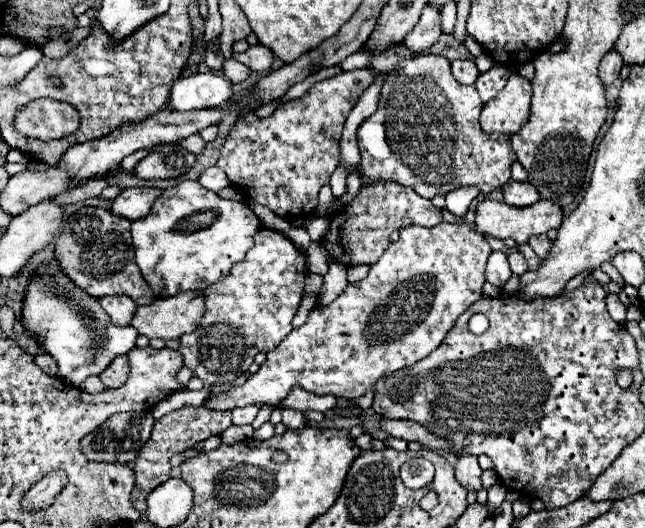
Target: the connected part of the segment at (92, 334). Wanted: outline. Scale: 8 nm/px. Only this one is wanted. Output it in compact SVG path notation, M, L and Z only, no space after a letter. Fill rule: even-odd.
M56 260L40 264L34 280L26 290L22 310L26 330L36 342L58 362L58 376L74 386L80 386L88 376L100 374L116 356L130 352L136 346L138 332L132 326L114 326L108 316L100 312L100 304L92 296L84 296L72 282L60 272Z

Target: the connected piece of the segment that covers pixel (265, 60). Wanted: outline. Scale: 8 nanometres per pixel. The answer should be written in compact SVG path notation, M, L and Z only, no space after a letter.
M256 44L256 46L250 46L244 54L234 54L234 58L242 64L246 64L250 70L254 72L266 72L270 70L272 66L272 60L274 60L274 54L270 48L262 46L262 44Z

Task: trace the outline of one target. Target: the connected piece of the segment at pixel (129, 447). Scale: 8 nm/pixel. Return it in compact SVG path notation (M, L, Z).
M128 412L128 414L116 414L112 418L108 418L104 424L100 424L94 432L90 432L88 436L84 436L80 440L80 450L88 460L94 462L118 462L122 466L130 466L134 464L140 448L148 442L148 436L152 434L152 426L154 426L154 418L150 412Z

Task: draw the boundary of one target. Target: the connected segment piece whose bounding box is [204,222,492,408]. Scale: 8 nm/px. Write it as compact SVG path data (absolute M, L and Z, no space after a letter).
M440 222L438 226L432 226L432 228L424 228L424 226L406 226L406 228L402 228L402 230L400 230L400 238L398 238L396 242L392 242L392 244L384 250L384 254L380 256L380 260L378 260L376 264L370 266L370 272L368 272L368 276L366 276L364 280L360 280L360 282L356 282L356 284L350 284L350 286L342 292L342 296L340 296L338 300L334 300L332 304L328 304L328 306L316 306L316 308L308 314L308 320L306 320L300 328L294 328L294 330L280 342L280 346L274 348L274 352L268 352L266 362L260 366L260 370L258 370L254 376L250 376L250 378L246 380L244 386L230 388L228 392L216 394L216 396L210 394L210 396L204 400L204 404L208 404L208 408L242 408L242 406L248 406L248 404L280 406L280 402L290 394L290 390L292 390L294 386L300 386L300 388L304 388L304 390L308 390L308 392L312 392L312 394L320 394L320 396L322 396L322 394L332 394L332 396L344 398L344 400L356 400L356 398L360 398L364 392L368 392L370 388L374 388L374 384L376 384L378 378L388 376L388 374L392 374L392 372L396 372L396 370L400 370L400 368L406 368L406 366L410 366L410 364L422 360L424 356L428 356L432 350L436 350L436 348L440 346L440 342L446 338L446 334L448 334L448 332L452 330L452 326L456 324L458 316L464 314L464 312L470 308L470 304L474 304L476 300L482 298L482 286L484 286L484 282L486 282L486 278L484 278L484 266L486 266L486 260L488 260L490 252L492 252L492 248L490 248L486 236L482 236L480 232L476 232L474 226L472 226L472 224L466 224L466 222L462 222L462 224Z

